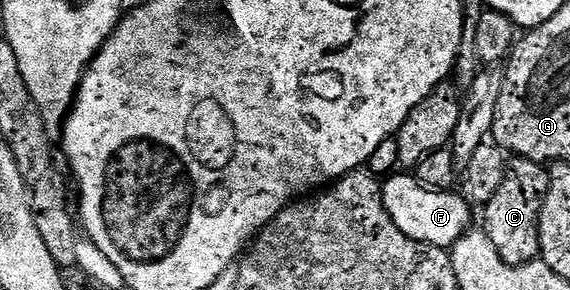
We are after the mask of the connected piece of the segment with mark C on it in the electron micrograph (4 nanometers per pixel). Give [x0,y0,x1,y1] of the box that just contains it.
[482,158,551,264]

